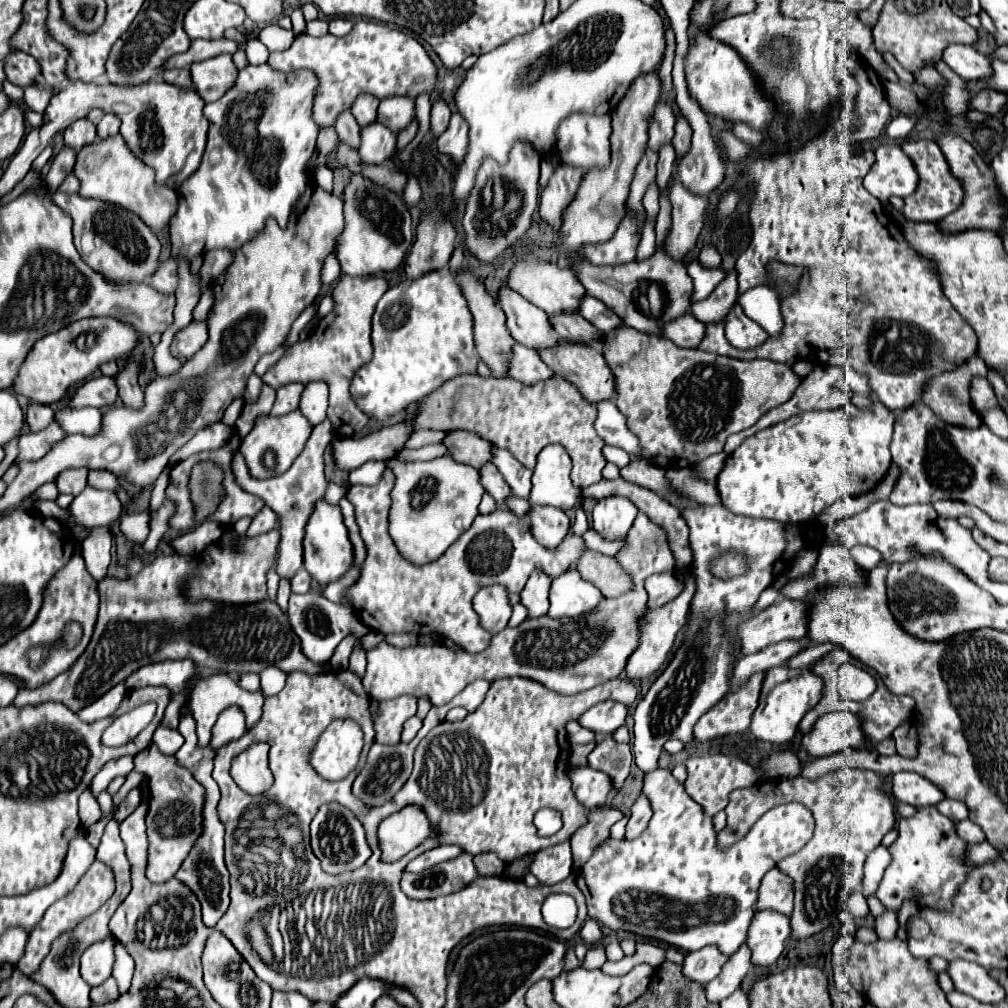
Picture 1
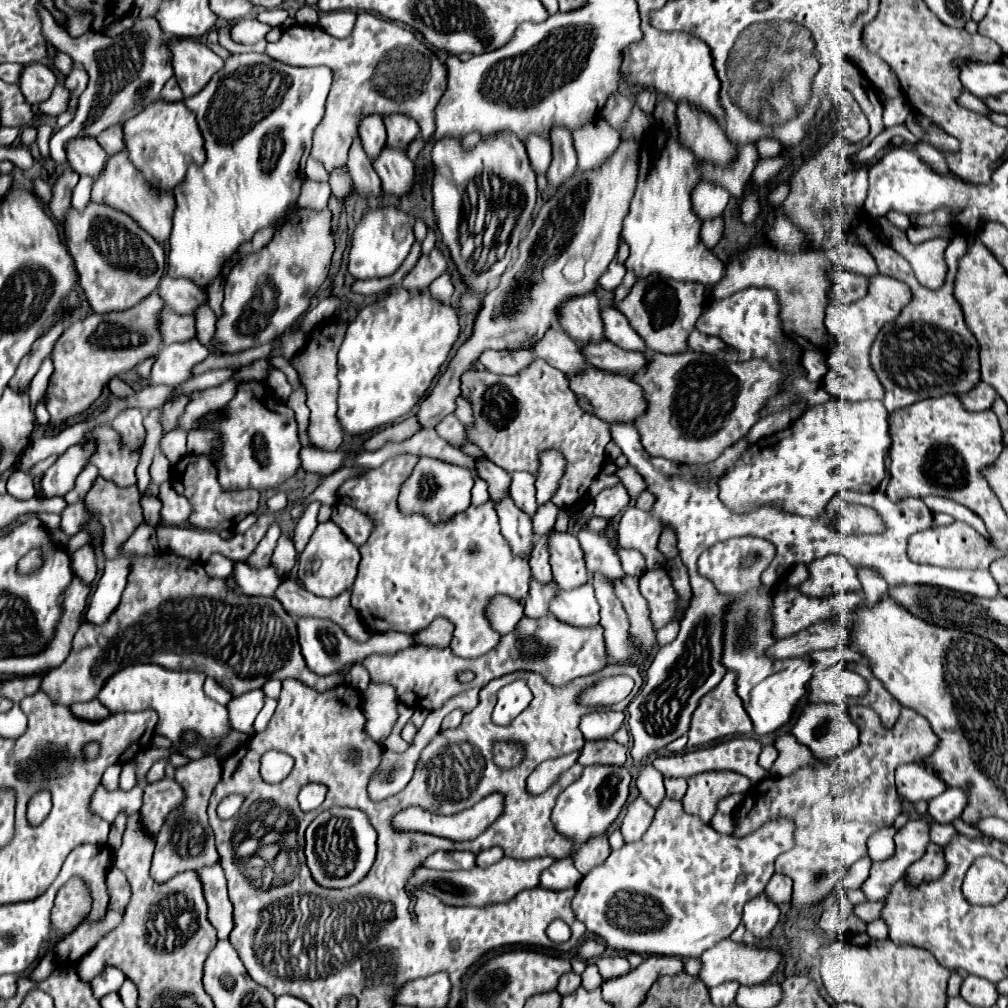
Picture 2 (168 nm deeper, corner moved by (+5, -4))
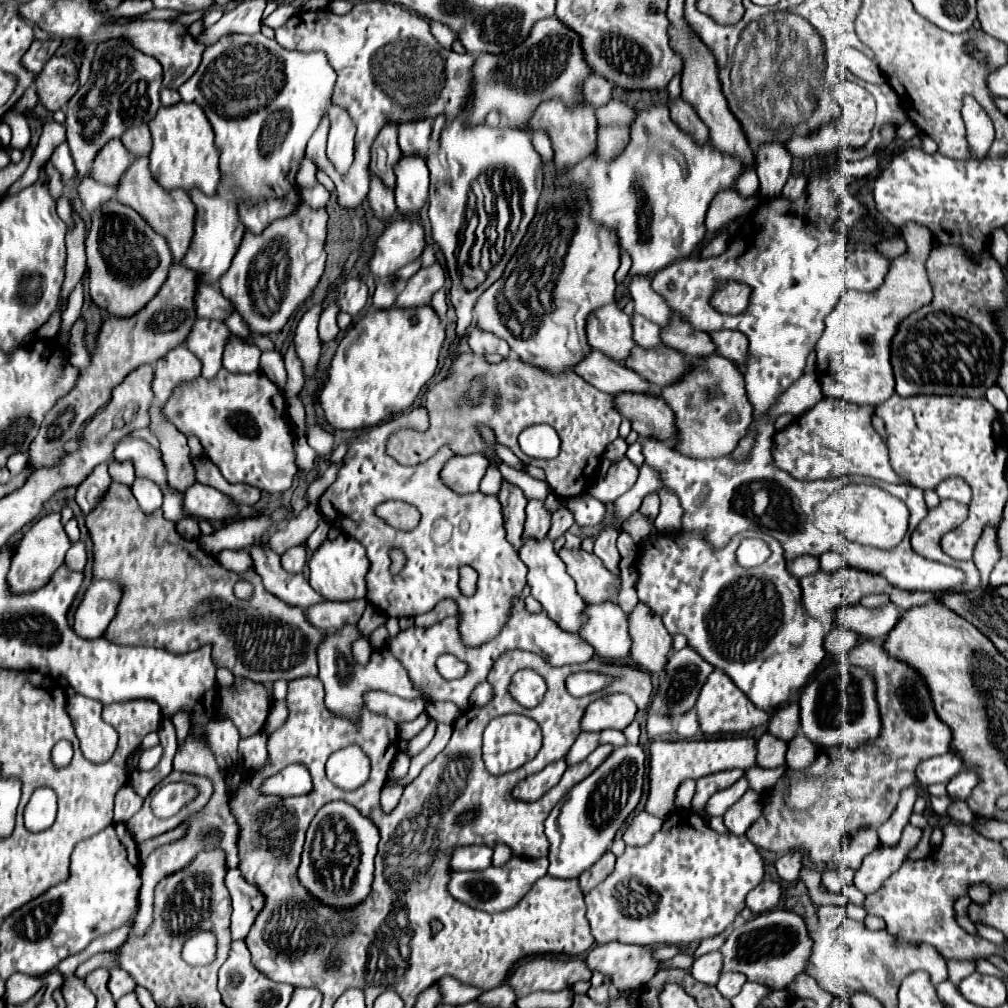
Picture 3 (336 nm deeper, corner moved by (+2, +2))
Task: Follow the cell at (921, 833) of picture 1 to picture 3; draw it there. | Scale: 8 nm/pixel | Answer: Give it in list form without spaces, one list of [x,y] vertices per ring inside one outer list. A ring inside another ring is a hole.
[[[907,824],[895,846],[877,846],[871,854],[867,854],[867,858],[863,858],[863,866],[855,872],[855,886],[863,894],[877,892],[881,884],[907,860],[909,850],[915,848],[919,838],[921,828]]]

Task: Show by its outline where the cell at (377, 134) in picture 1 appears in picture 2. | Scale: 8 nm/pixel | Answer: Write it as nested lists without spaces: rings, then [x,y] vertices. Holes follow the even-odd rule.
[[[382,148],[380,156],[376,156],[376,160],[372,160],[372,166],[382,180],[384,192],[388,192],[388,194],[404,196],[416,180],[414,162],[406,158],[404,150]]]

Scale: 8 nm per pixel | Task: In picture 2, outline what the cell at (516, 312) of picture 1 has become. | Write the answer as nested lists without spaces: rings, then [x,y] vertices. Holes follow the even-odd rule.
[[[552,328],[552,332],[548,332],[548,336],[544,336],[544,340],[540,340],[540,344],[536,344],[532,352],[538,358],[546,360],[550,366],[562,370],[566,376],[588,368],[580,346],[572,342],[572,338],[562,330],[558,332]]]

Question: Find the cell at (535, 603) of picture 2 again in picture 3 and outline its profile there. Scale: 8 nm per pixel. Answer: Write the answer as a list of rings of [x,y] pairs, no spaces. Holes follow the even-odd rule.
[[[523,538],[523,546],[519,550],[519,556],[529,566],[527,582],[531,586],[531,594],[535,598],[539,598],[539,602],[543,604],[543,610],[547,612],[547,616],[555,624],[559,624],[563,630],[569,630],[571,634],[579,634],[579,630],[583,626],[585,602],[583,602],[583,598],[579,598],[579,594],[575,590],[575,582],[569,578],[563,560],[553,550],[553,542],[551,540],[535,542],[535,540],[525,540]]]

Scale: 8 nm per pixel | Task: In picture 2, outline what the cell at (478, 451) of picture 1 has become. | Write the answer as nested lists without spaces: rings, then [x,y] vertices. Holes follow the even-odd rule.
[[[476,458],[476,474],[478,474],[478,478],[482,478],[488,484],[492,502],[508,496],[510,474],[506,470],[492,464],[488,458]]]

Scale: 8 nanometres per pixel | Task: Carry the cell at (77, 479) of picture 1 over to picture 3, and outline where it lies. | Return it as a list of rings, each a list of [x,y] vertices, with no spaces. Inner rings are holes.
[[[99,464],[79,486],[77,486],[77,494],[75,500],[81,508],[81,512],[87,516],[101,500],[103,494],[107,492],[107,486],[111,486],[111,476],[107,470],[107,464]]]

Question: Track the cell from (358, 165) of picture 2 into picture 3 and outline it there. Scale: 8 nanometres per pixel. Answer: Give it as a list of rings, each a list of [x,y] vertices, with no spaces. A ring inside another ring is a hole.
[[[373,176],[371,178],[371,190],[369,190],[369,204],[375,212],[375,216],[383,222],[389,222],[395,212],[397,212],[397,206],[395,206],[395,196],[393,192],[377,178]]]

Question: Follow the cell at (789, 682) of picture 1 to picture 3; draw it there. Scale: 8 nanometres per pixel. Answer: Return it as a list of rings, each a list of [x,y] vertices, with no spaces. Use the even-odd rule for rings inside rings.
[[[655,532],[639,544],[635,570],[639,602],[661,616],[671,636],[683,634],[693,650],[699,650],[699,654],[709,664],[723,670],[735,682],[735,686],[743,690],[747,698],[761,710],[771,712],[775,706],[789,700],[791,690],[795,686],[807,684],[825,657],[823,636],[833,628],[833,614],[819,620],[811,618],[803,604],[801,578],[795,578],[787,572],[783,548],[769,534],[741,532],[733,536],[725,548],[715,550],[699,532]],[[743,538],[761,538],[769,544],[771,556],[755,568],[741,568],[737,564],[735,550]]]

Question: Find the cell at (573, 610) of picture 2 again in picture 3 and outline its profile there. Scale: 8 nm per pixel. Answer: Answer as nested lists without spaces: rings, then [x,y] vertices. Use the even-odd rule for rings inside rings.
[[[615,602],[591,604],[585,608],[587,622],[581,628],[581,638],[595,648],[603,660],[621,662],[631,654],[631,636],[625,612]]]

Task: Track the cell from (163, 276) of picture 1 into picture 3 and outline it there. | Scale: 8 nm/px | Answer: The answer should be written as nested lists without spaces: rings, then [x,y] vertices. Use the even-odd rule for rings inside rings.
[[[201,284],[197,290],[195,302],[197,302],[197,316],[199,318],[211,318],[211,320],[225,322],[227,316],[235,312],[235,304],[229,302],[217,286]]]

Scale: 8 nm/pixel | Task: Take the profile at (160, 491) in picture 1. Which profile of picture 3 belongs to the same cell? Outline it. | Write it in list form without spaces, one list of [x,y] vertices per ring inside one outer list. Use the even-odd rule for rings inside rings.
[[[99,580],[89,586],[81,606],[75,612],[75,632],[85,640],[95,640],[105,634],[115,616],[121,590],[115,582]]]

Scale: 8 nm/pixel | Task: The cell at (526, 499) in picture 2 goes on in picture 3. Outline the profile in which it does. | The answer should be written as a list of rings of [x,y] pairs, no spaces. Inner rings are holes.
[[[529,500],[527,504],[527,522],[525,522],[525,538],[543,540],[547,538],[547,530],[551,528],[551,514],[545,510],[541,500]]]

